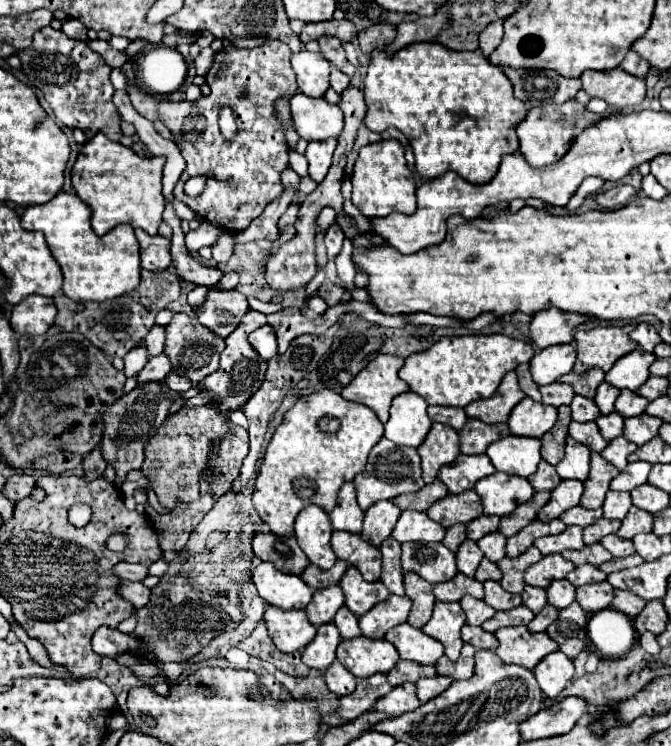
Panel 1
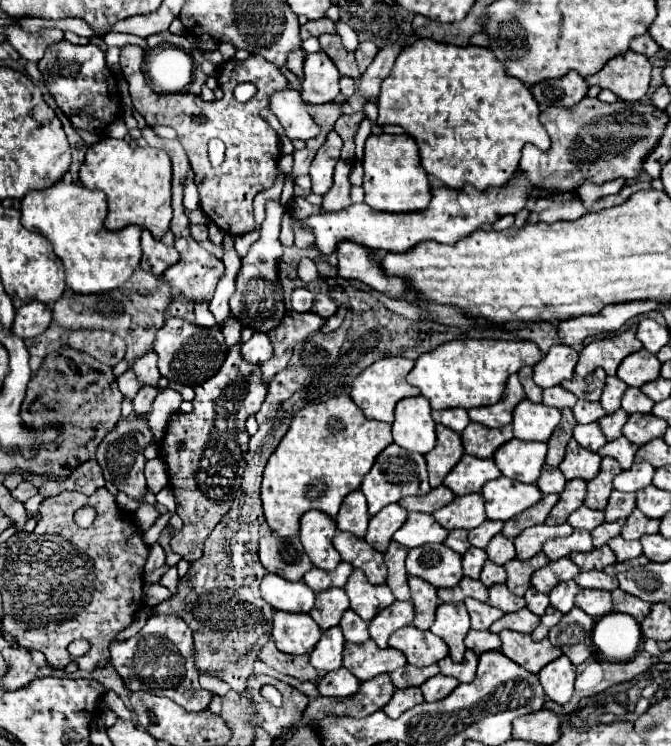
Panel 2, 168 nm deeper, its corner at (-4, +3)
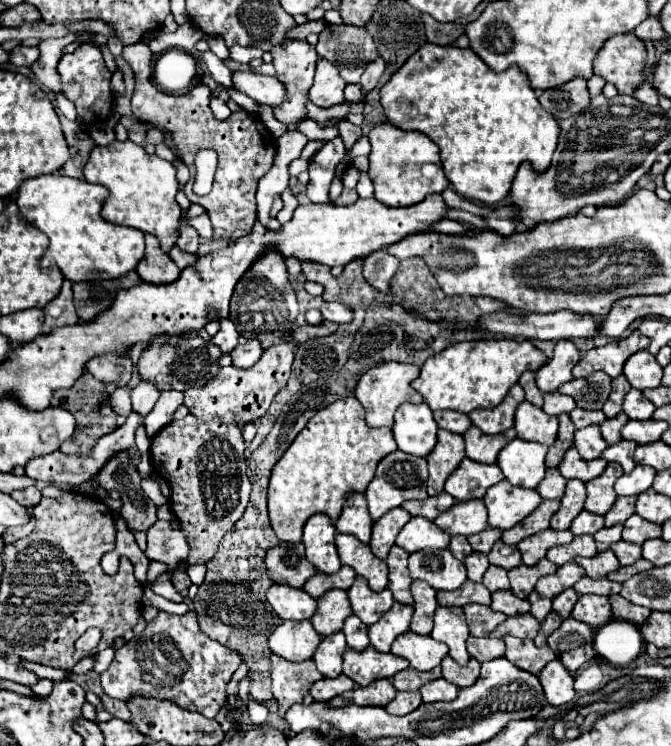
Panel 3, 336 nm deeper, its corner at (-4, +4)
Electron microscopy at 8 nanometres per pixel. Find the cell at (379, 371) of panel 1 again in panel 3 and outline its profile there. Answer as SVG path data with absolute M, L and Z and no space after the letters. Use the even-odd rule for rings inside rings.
M385 362L379 364L371 370L367 370L355 388L355 398L363 404L365 408L365 420L371 428L381 428L381 426L393 426L393 414L399 404L403 402L423 402L421 394L411 388L411 380L419 376L419 368L413 364L399 364L399 362Z

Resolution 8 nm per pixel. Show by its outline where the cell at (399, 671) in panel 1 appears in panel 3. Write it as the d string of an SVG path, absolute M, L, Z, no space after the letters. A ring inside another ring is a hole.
M407 668L407 670L403 670L403 672L393 676L393 686L397 690L409 690L411 692L411 690L419 690L429 678L431 678L429 674L423 674L423 672L417 672L413 668Z

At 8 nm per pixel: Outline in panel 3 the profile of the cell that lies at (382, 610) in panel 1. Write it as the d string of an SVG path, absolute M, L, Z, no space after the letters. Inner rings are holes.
M395 602L389 612L381 616L379 622L369 626L369 640L379 652L389 652L393 640L409 630L413 608L401 602Z

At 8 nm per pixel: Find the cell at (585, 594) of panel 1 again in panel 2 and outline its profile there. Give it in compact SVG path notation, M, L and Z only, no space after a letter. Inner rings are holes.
M581 589L575 597L575 605L585 611L593 619L601 619L603 615L609 615L613 611L611 593L609 591L593 591L593 589Z

